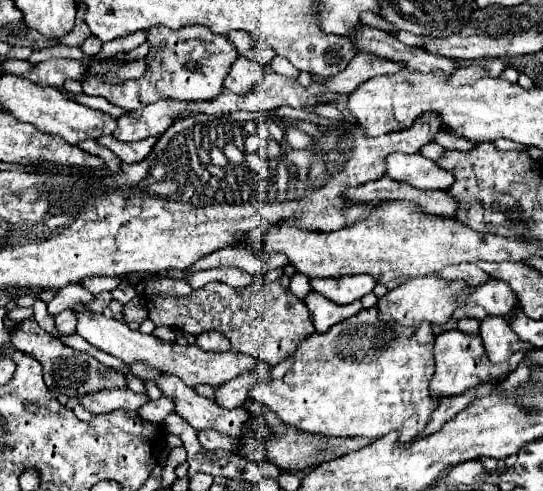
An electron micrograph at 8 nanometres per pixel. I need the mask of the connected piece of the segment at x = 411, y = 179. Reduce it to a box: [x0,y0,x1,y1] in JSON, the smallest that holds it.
[386,154,454,190]

